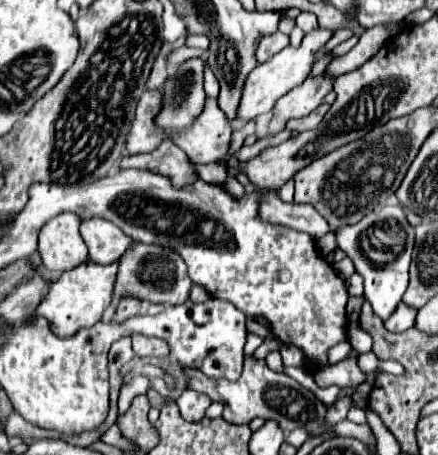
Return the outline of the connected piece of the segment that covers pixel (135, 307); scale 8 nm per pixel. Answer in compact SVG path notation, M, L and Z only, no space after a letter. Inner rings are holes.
M124 297L124 299L120 299L120 303L118 303L118 311L116 311L116 315L114 315L112 321L122 323L122 319L128 319L128 317L138 315L138 313L140 313L140 301Z

